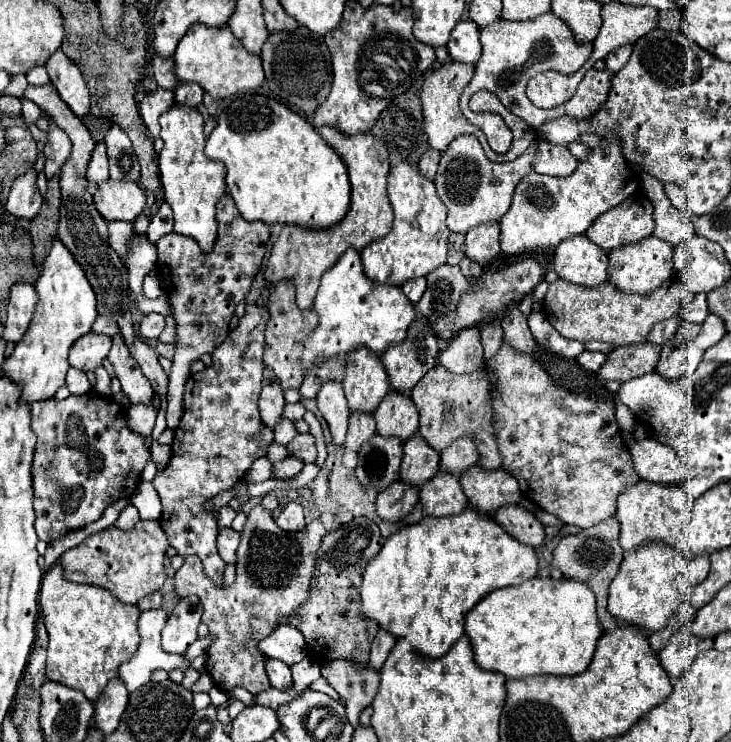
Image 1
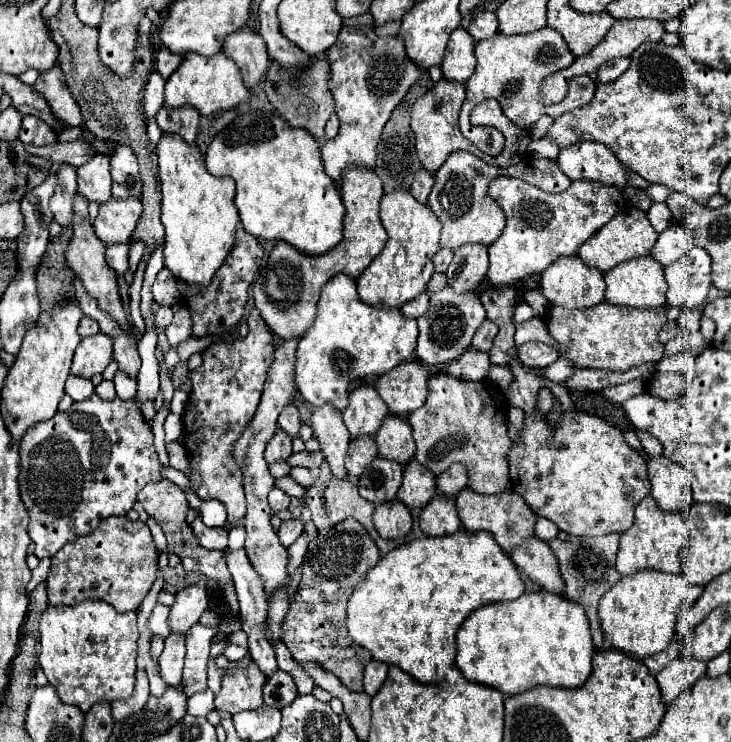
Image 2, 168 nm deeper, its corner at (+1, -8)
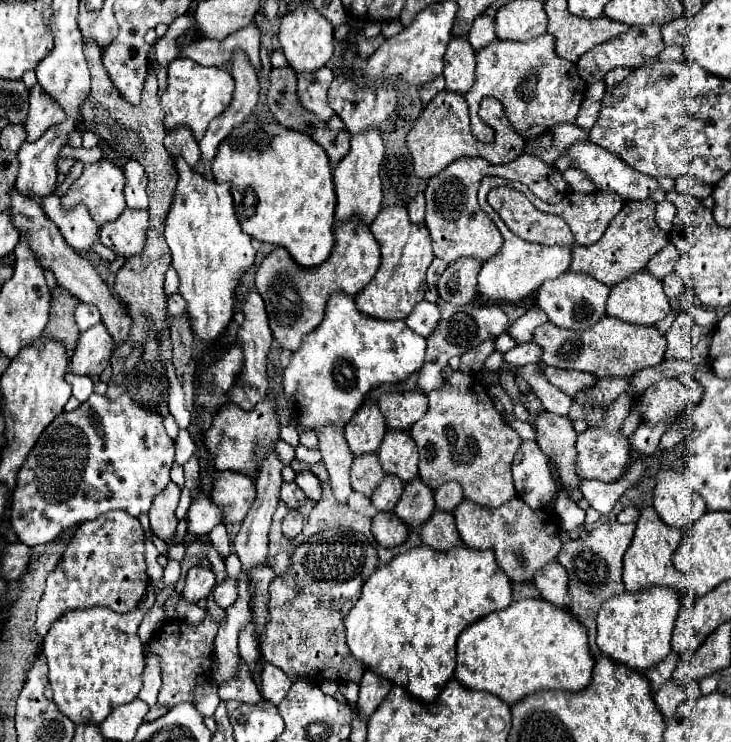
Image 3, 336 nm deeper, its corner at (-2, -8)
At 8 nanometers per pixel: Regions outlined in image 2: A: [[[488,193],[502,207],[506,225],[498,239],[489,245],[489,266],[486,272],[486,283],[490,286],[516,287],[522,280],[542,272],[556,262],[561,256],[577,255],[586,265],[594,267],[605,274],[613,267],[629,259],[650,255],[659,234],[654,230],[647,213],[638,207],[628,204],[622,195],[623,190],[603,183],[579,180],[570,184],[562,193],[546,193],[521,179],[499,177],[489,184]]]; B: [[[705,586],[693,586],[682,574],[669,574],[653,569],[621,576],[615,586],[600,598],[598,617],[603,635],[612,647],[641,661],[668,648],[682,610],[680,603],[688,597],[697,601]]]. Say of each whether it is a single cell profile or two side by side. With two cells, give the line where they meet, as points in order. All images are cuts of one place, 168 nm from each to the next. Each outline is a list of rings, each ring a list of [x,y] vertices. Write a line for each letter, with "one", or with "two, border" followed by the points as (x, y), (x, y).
A: two, border (628, 204), (589, 238), (577, 250), (577, 254)
B: one

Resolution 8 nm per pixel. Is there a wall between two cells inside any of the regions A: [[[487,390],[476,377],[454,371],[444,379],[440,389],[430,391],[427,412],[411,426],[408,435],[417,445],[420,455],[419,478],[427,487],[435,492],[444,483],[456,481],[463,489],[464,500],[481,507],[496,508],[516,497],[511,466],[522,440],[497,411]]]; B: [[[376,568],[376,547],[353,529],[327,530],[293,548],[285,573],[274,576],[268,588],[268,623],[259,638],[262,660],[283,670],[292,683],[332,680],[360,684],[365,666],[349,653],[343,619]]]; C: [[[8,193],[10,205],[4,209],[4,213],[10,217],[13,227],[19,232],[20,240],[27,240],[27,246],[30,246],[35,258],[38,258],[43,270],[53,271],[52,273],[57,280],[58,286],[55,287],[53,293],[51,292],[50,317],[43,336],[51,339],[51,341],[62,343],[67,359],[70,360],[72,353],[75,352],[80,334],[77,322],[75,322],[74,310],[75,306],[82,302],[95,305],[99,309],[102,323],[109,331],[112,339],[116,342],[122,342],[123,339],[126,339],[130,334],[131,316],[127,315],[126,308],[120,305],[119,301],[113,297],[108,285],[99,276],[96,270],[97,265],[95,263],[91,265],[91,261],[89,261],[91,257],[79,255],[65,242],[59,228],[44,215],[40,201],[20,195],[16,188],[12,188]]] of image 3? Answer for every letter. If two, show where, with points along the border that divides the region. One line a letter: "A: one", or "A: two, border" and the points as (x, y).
A: one
B: one
C: two, border (57, 286), (62, 286), (80, 301)

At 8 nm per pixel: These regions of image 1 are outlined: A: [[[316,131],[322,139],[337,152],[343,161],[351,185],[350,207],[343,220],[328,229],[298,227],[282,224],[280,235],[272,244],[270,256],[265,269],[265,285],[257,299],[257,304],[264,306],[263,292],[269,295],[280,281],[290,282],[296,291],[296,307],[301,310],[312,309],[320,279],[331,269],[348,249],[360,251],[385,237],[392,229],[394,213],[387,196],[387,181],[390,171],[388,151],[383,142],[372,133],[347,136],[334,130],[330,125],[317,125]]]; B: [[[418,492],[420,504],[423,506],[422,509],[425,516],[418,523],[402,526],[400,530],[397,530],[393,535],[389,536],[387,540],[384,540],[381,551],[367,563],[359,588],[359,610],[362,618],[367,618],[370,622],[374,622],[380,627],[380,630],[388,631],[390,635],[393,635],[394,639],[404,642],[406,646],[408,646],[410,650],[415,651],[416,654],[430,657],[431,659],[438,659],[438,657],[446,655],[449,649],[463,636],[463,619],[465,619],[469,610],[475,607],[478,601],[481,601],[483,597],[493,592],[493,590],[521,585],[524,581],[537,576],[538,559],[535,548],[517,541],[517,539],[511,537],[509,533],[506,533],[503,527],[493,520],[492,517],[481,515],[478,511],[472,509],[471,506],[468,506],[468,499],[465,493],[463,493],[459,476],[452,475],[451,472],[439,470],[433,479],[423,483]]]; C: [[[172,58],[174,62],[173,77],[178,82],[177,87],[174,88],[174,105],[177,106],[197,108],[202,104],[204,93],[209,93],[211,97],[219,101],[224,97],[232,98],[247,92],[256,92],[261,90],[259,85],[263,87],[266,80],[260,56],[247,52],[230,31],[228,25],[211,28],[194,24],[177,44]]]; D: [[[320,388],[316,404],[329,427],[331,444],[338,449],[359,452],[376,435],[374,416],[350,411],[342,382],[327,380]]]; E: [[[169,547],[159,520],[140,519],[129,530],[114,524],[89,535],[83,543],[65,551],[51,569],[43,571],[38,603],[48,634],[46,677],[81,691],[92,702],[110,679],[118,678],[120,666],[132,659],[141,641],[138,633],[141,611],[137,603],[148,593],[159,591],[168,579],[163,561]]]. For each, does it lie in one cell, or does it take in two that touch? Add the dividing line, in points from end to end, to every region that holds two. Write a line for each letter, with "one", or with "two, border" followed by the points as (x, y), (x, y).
A: one
B: two, border (468, 506), (459, 514), (452, 514), (441, 518), (425, 516)
C: two, border (178, 84), (180, 82), (195, 82), (204, 92)
D: two, border (352, 412), (347, 419), (344, 447)
E: two, border (58, 561), (62, 575), (67, 580), (101, 586), (123, 603), (136, 605)

